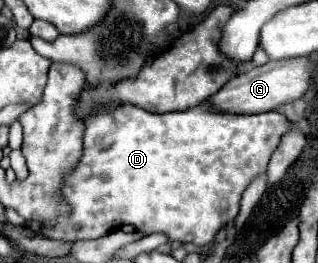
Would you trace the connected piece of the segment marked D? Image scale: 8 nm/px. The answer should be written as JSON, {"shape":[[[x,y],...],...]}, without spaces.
{"shape":[[[206,101],[191,107],[187,111],[179,111],[179,113],[163,113],[163,115],[155,115],[149,111],[143,111],[135,105],[119,105],[115,109],[99,109],[95,113],[91,113],[85,121],[85,149],[83,149],[83,157],[79,161],[79,165],[71,171],[71,175],[67,177],[67,185],[63,187],[63,195],[67,199],[67,203],[73,207],[73,215],[71,217],[63,217],[55,227],[45,227],[45,233],[51,239],[63,239],[63,241],[77,241],[77,239],[97,239],[103,237],[107,233],[111,233],[113,229],[119,229],[125,223],[135,225],[137,229],[143,229],[145,233],[165,233],[169,235],[173,241],[179,243],[193,243],[197,247],[209,245],[215,241],[215,235],[219,233],[219,229],[223,229],[229,221],[233,221],[239,213],[239,201],[243,191],[247,189],[247,185],[259,175],[267,171],[267,163],[271,153],[277,149],[281,137],[293,127],[293,123],[279,111],[269,111],[269,113],[257,113],[257,115],[233,115],[233,113],[223,113],[223,111],[215,111]]]}

